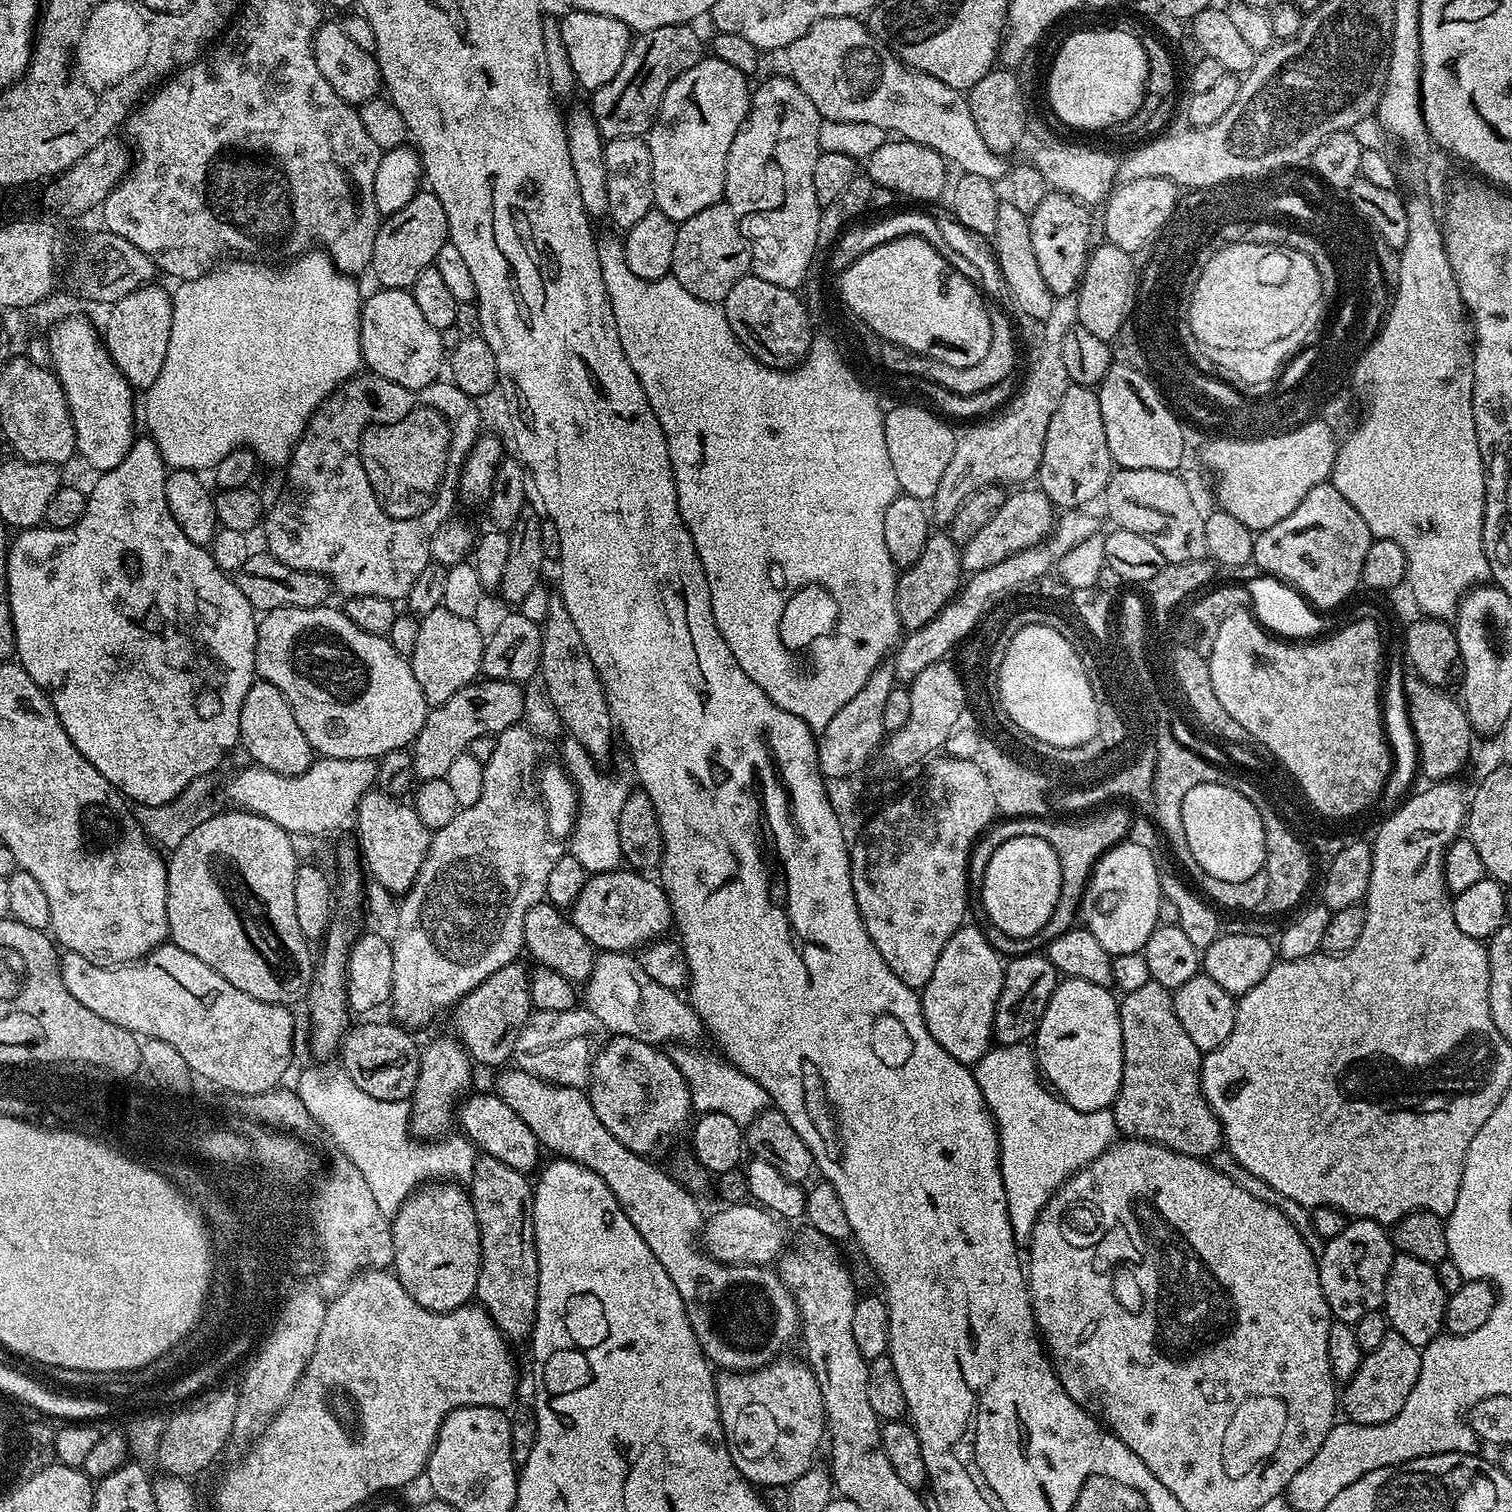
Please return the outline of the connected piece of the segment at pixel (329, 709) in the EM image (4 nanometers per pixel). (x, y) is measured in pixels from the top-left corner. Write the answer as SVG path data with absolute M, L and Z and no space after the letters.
M339 607L328 608L275 608L273 612L265 612L259 617L256 625L256 674L259 679L270 682L282 690L286 702L290 702L290 710L294 710L294 718L306 734L306 742L310 742L313 753L317 757L330 759L377 759L399 748L407 749L415 741L428 717L430 706L422 694L422 686L418 686L418 678L414 678L409 657L398 653L391 645L388 636L371 636L366 630L358 630L350 618Z

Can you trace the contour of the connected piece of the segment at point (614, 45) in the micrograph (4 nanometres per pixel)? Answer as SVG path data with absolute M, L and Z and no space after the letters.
M573 10L565 11L565 16L559 17L562 39L567 49L567 57L570 58L570 64L576 75L576 83L581 89L595 90L606 86L606 82L610 82L610 78L614 78L614 74L618 74L622 62L626 62L626 54L628 53L628 45L630 43L630 31L626 25L614 17L606 17L603 14L594 14L586 12L577 12Z

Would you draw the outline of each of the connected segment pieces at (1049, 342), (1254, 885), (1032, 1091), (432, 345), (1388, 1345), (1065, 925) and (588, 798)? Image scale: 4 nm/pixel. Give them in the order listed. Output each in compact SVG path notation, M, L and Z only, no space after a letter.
M1075 293L1057 297L1042 324L1044 334L1040 357L1033 362L1024 385L1021 388L1019 385L1018 391L1007 401L1007 410L1001 411L995 418L973 423L976 425L969 432L959 433L954 458L950 458L950 466L946 466L946 474L942 474L942 482L938 482L938 490L930 501L931 515L935 523L936 520L940 523L937 525L951 525L954 514L963 506L964 501L983 488L1009 486L1008 484L1020 486L1023 485L1020 484L1023 480L1028 480L1031 476L1033 479L1039 473L1050 418L1054 418L1054 410L1058 410L1058 402L1062 402L1062 394L1066 394L1070 383L1066 374L1066 362L1062 362L1062 342L1065 341L1066 334L1078 325Z
M1164 744L1164 756L1160 756L1160 768L1164 768L1164 764L1172 764L1172 768L1168 768L1168 776L1164 776L1164 772L1156 772L1156 794L1150 798L1150 804L1156 807L1156 820L1160 823L1160 828L1164 831L1164 836L1168 839L1177 862L1200 883L1199 891L1213 905L1221 909L1233 908L1236 912L1248 912L1256 907L1259 909L1264 903L1267 877L1251 876L1242 884L1222 882L1222 878L1210 878L1210 874L1206 874L1206 870L1202 870L1198 862L1194 862L1194 854L1190 854L1190 842L1186 842L1186 826L1182 826L1182 798L1186 798L1186 790L1194 790L1194 786L1198 783L1232 783L1233 779L1230 775L1222 776L1220 772L1216 772L1214 766L1209 767L1200 760L1193 759L1193 753L1190 750L1180 752L1180 748L1172 748L1172 752L1168 752L1168 748L1172 748L1172 744Z
M1027 1043L1023 1044L1002 1044L989 1048L983 1058L974 1065L976 1073L976 1081L978 1082L978 1090L982 1090L982 1098L986 1102L986 1106L990 1110L993 1120L996 1121L996 1132L1000 1135L1000 1169L1002 1170L1002 1186L1006 1186L1006 1210L1010 1218L1010 1226L1012 1233L1017 1242L1027 1242L1032 1238L1032 1231L1036 1225L1036 1220L1040 1217L1040 1212L1046 1207L1049 1200L1057 1192L1075 1172L1081 1172L1083 1168L1094 1162L1094 1158L1098 1158L1105 1152L1111 1144L1117 1139L1118 1129L1116 1119L1111 1108L1103 1108L1102 1110L1094 1110L1093 1112L1079 1112L1074 1110L1074 1106L1070 1106L1066 1101L1060 1099L1051 1087L1046 1086L1042 1079L1041 1073L1038 1071L1036 1063L1036 1053Z
M380 288L360 306L360 353L364 356L367 371L375 376L391 380L398 386L425 388L437 383L436 376L446 364L446 353L442 346L440 329L430 326L425 316L414 303L411 291L403 288Z
M1388 1331L1382 1338L1382 1346L1378 1350L1367 1353L1358 1366L1354 1378L1350 1378L1342 1388L1342 1412L1353 1424L1388 1424L1406 1406L1406 1398L1410 1398L1410 1390L1414 1390L1414 1382L1418 1382L1421 1349L1414 1347L1402 1334Z
M1104 806L1091 814L1079 818L1045 818L1042 816L1018 816L1004 818L993 823L984 835L976 841L970 857L971 863L983 866L990 862L994 850L1004 840L1019 836L1037 836L1051 843L1054 854L1058 854L1060 863L1060 905L1050 925L1053 933L1064 932L1073 927L1078 920L1078 909L1083 905L1084 892L1088 889L1088 880L1096 869L1096 863L1102 859L1113 846L1121 843L1132 828L1132 816L1124 808Z
M573 738L566 740L562 765L572 780L578 801L567 851L578 858L578 862L582 862L584 871L589 874L617 871L622 864L618 842L618 814L622 810L622 802L626 802L630 785L616 776L600 776L599 770L595 768L597 765L582 745Z

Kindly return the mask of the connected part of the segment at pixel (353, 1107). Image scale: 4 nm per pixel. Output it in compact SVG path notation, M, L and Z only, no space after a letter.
M308 1068L294 1085L300 1101L310 1110L315 1127L325 1128L337 1144L339 1155L346 1157L358 1170L374 1193L378 1210L395 1214L417 1188L432 1182L464 1182L469 1179L478 1159L478 1149L463 1134L445 1135L425 1142L412 1135L412 1105L408 1100L386 1102L370 1098L358 1090L343 1070L319 1072Z

